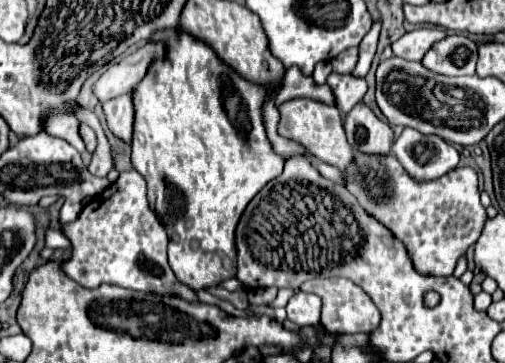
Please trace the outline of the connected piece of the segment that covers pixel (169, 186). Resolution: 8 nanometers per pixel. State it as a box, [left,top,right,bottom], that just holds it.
[132,29,284,291]

